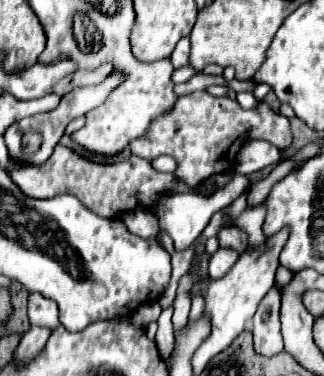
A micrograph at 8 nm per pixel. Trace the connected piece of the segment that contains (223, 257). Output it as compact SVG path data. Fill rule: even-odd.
M219 248L213 255L209 257L208 272L211 279L221 279L229 273L229 269L237 263L239 259L239 251L229 248Z

